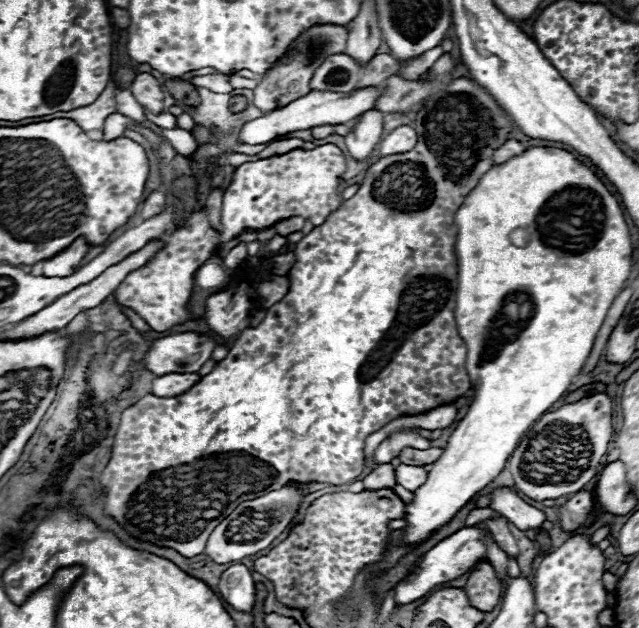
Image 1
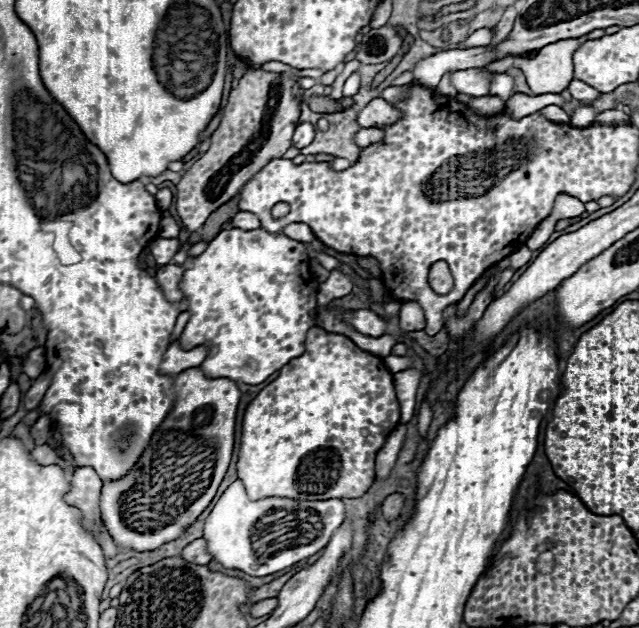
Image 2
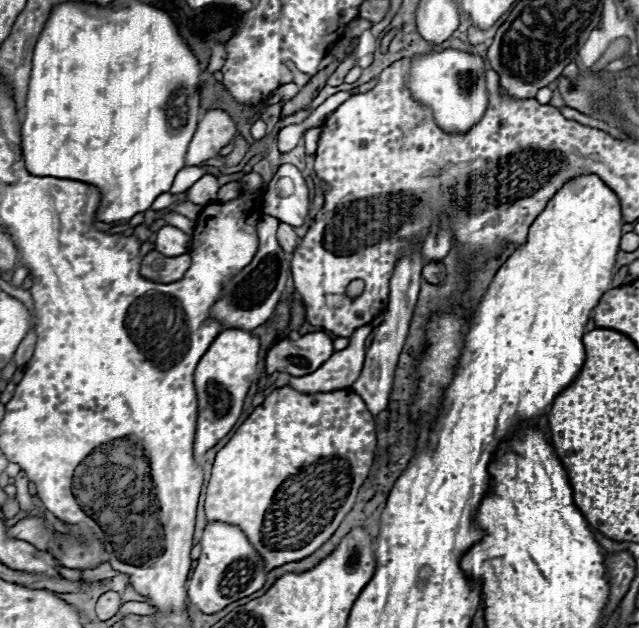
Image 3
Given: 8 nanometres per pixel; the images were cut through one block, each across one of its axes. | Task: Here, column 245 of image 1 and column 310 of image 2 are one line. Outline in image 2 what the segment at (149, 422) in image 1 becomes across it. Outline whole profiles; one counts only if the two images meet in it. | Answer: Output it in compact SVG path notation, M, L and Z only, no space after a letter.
M314 326L308 332L306 338L306 350L302 356L292 358L282 370L280 376L270 382L266 388L260 390L260 394L248 404L244 414L244 424L242 424L242 442L240 442L240 452L238 452L238 480L242 480L244 490L250 500L260 500L260 498L292 498L292 500L328 500L328 498L360 498L370 486L372 486L372 468L374 468L374 458L376 452L384 446L384 440L396 428L400 422L400 404L394 392L392 384L392 372L386 368L384 360L378 356L372 356L370 352L360 350L350 338L342 334L330 334L318 326Z

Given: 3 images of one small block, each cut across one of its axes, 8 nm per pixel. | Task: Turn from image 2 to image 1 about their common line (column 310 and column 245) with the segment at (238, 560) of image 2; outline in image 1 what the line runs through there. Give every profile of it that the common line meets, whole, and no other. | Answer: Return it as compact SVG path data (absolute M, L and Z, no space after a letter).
M284 486L280 490L268 492L266 496L260 496L256 500L246 500L242 502L232 514L228 514L218 528L214 528L214 532L210 534L210 540L206 542L206 554L218 562L218 564L230 564L230 562L238 562L244 556L252 556L260 550L264 550L266 546L272 544L272 540L284 532L284 528L294 520L294 516L302 510L302 498L308 492Z

